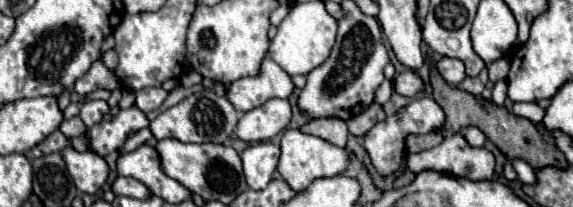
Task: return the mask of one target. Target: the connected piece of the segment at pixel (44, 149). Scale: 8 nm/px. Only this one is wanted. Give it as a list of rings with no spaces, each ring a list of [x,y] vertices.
[[[55,130],[55,132],[53,132],[53,134],[49,134],[43,142],[39,142],[33,150],[29,150],[29,152],[27,152],[27,158],[29,158],[29,160],[33,160],[33,158],[43,156],[43,154],[59,152],[59,150],[61,150],[61,148],[65,148],[65,146],[69,146],[69,140],[63,136],[63,132],[61,132],[61,130]]]

